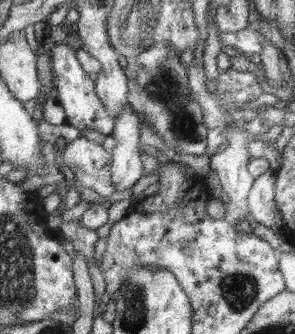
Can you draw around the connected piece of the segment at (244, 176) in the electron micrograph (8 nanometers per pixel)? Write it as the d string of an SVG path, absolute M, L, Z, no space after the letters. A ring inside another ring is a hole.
M230 116L226 126L223 126L223 130L225 127L228 128L229 138L226 140L222 150L219 150L217 154L211 157L210 168L217 172L222 190L229 197L229 202L226 203L227 212L222 220L236 226L237 230L240 230L241 221L245 221L245 217L250 215L249 210L247 210L247 197L254 183L253 175L248 171L248 162L251 155L248 152L247 144L252 140L259 139L260 136L251 135L247 131L231 127L231 123L232 118Z

